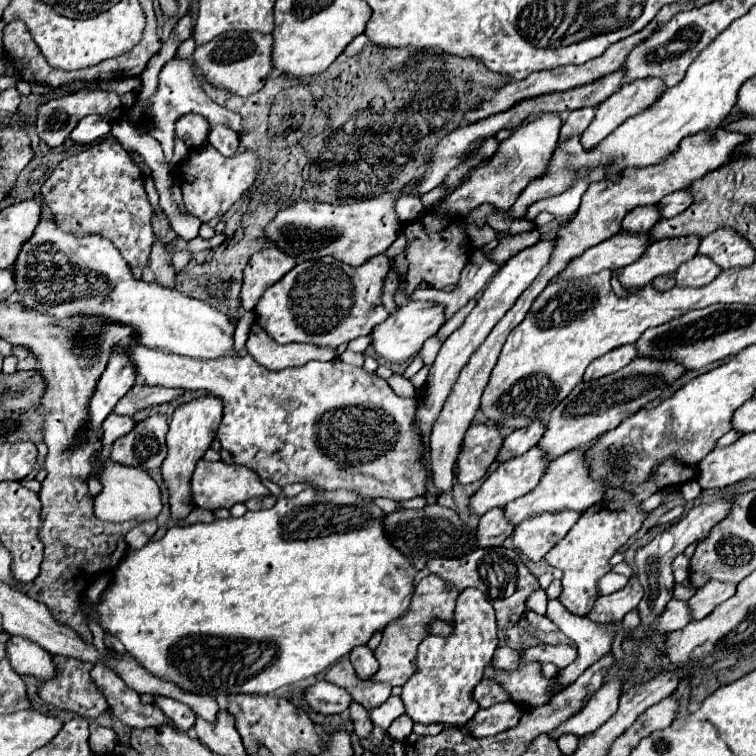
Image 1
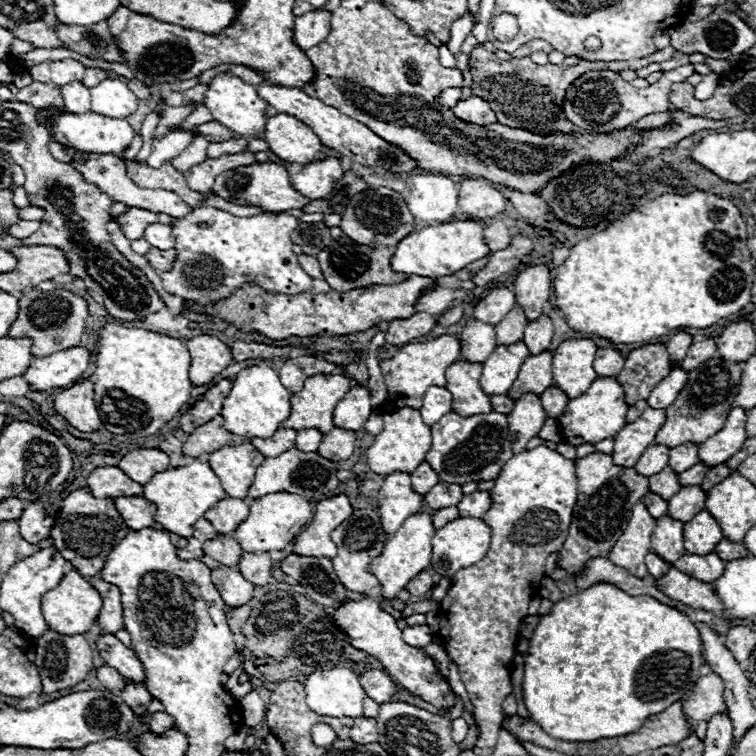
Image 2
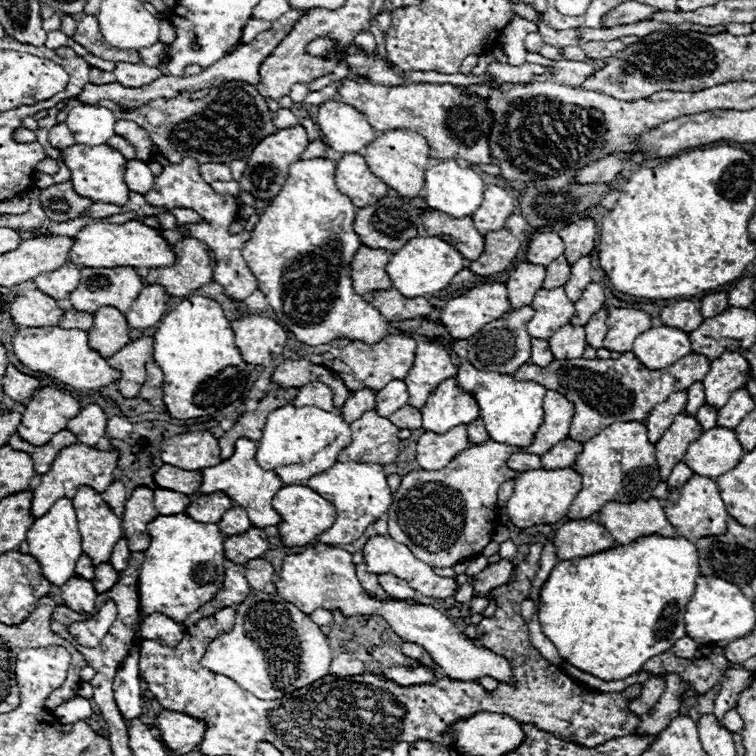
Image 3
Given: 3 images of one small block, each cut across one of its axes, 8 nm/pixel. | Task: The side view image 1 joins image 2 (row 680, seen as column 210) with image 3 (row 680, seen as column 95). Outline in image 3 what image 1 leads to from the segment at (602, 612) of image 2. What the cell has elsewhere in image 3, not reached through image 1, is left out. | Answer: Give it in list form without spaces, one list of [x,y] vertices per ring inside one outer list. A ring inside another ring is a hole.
[[[640,536],[632,544],[618,544],[598,554],[558,562],[542,588],[538,620],[544,636],[558,648],[558,654],[568,664],[606,682],[622,680],[636,674],[648,658],[670,650],[678,638],[686,636],[684,610],[694,594],[698,576],[696,544],[682,536]]]

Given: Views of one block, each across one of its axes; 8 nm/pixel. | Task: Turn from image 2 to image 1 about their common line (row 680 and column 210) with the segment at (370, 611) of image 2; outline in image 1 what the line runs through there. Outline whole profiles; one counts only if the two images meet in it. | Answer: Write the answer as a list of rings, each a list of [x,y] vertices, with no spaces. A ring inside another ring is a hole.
[[[210,394],[204,398],[196,398],[190,404],[180,406],[170,420],[170,430],[166,434],[168,456],[162,464],[162,476],[164,476],[164,482],[170,492],[170,512],[172,512],[174,522],[184,520],[194,510],[192,492],[190,492],[190,478],[192,478],[192,472],[194,472],[198,460],[202,460],[206,450],[214,442],[220,420],[222,420],[222,402]]]

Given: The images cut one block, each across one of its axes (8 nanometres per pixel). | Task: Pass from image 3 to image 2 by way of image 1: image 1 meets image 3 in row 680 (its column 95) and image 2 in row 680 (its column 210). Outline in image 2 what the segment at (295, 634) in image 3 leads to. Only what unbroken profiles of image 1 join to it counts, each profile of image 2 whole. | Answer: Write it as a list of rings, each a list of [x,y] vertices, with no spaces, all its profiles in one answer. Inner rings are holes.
[[[348,668],[318,670],[304,682],[306,704],[312,712],[330,718],[362,716],[362,700],[366,698],[358,674]]]

